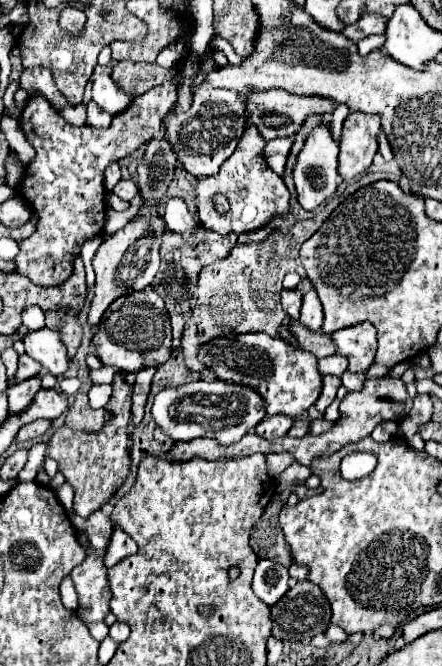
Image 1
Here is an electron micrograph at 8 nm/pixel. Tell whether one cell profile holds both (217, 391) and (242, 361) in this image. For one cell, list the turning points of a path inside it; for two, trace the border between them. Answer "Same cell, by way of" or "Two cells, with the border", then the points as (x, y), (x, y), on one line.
Two cells, with the border (218, 380), (223, 380), (229, 382), (230, 384), (246, 385), (248, 388), (254, 389), (254, 392), (257, 392), (265, 403), (265, 417)

